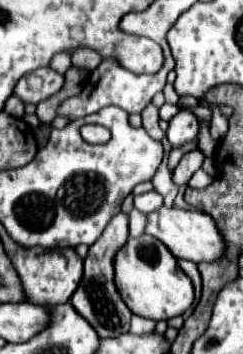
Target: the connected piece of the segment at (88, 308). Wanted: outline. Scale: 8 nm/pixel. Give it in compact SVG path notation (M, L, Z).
M119 212L119 214L115 214L111 218L111 222L103 230L103 234L89 248L89 254L85 258L83 280L81 280L79 288L75 290L75 294L71 296L71 304L95 328L99 338L119 336L119 334L129 332L131 310L121 300L121 296L119 296L119 292L115 288L115 282L113 282L113 256L127 242L127 236L129 236L129 218L127 218L125 212Z

